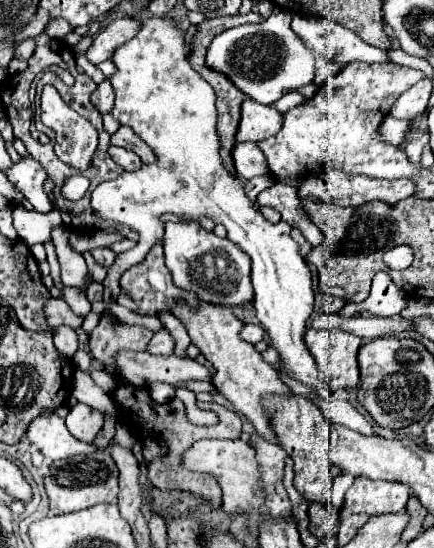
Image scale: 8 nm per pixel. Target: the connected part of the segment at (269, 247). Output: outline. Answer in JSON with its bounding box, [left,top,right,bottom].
[92,18,330,400]

